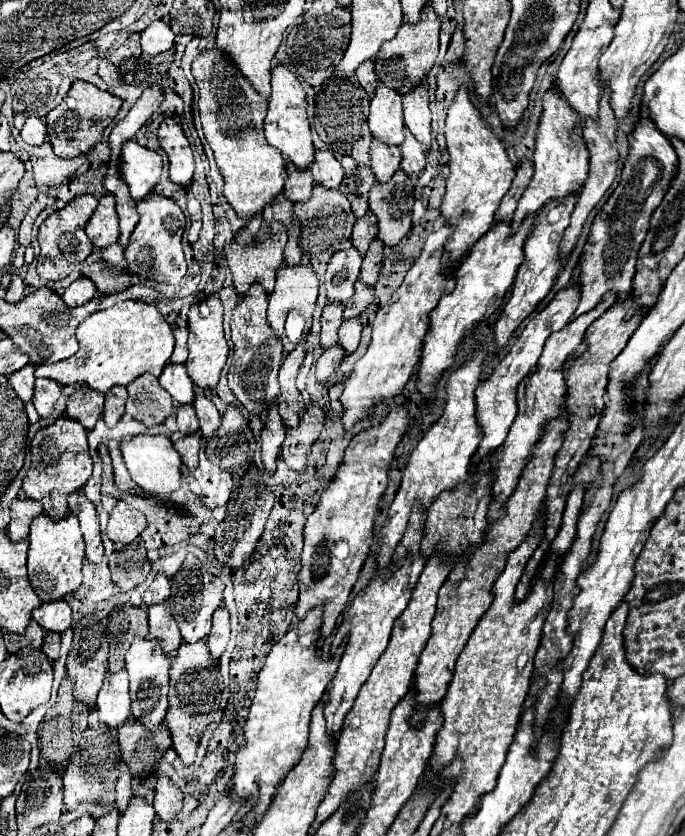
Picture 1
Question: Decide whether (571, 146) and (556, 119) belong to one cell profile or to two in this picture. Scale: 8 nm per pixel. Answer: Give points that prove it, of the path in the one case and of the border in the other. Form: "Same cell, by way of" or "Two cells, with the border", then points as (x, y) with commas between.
Same cell, by way of (563, 133)

